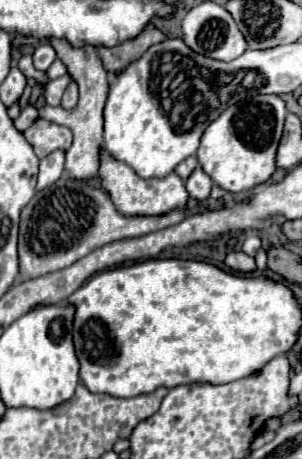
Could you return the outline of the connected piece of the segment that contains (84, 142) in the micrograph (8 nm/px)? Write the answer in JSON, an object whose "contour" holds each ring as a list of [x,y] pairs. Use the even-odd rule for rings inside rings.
{"contour":[[[50,41],[50,45],[56,49],[58,59],[62,59],[62,63],[66,65],[70,77],[74,77],[74,81],[80,87],[80,101],[72,110],[65,110],[62,107],[52,107],[45,105],[38,109],[40,119],[58,123],[68,127],[74,133],[74,143],[72,147],[66,151],[66,173],[78,181],[90,181],[98,177],[98,167],[100,167],[100,149],[102,149],[102,109],[108,97],[108,73],[102,65],[102,61],[96,55],[94,47],[82,47],[82,49],[74,49],[70,47],[66,41]]]}

